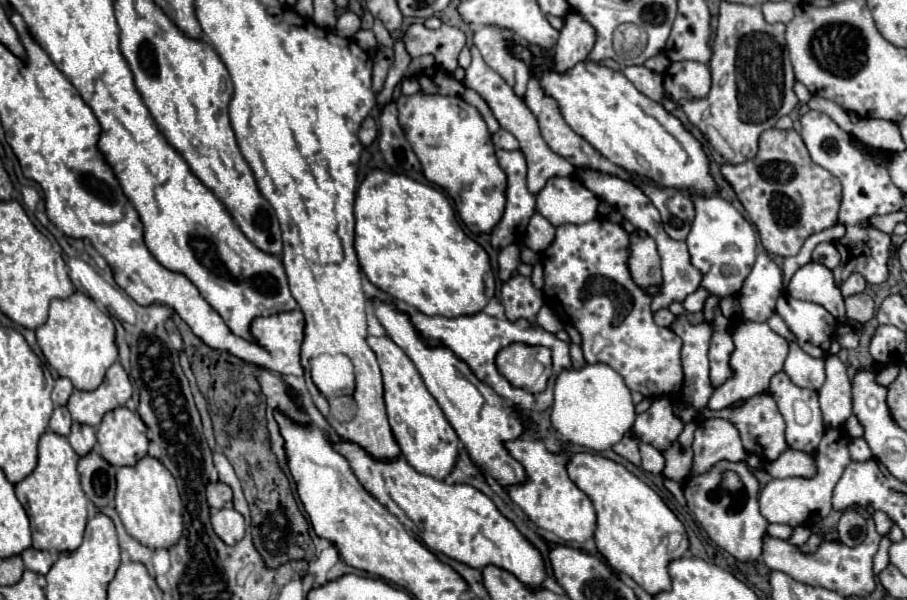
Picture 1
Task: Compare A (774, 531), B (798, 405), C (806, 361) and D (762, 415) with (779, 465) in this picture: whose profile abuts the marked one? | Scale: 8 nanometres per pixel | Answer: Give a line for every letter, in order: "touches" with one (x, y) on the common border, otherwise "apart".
A: apart
B: touches (800, 450)
C: apart
D: touches (777, 457)

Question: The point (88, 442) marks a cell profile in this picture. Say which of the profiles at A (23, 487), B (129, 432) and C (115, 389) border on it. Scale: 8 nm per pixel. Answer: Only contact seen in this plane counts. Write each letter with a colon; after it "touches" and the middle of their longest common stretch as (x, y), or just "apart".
A: touches (72, 447)
B: touches (96, 439)
C: touches (84, 424)

